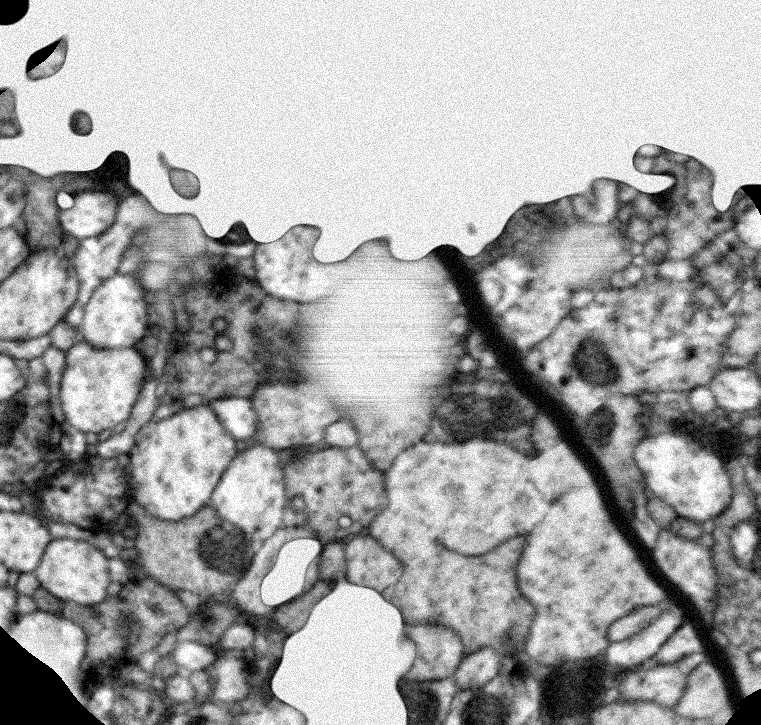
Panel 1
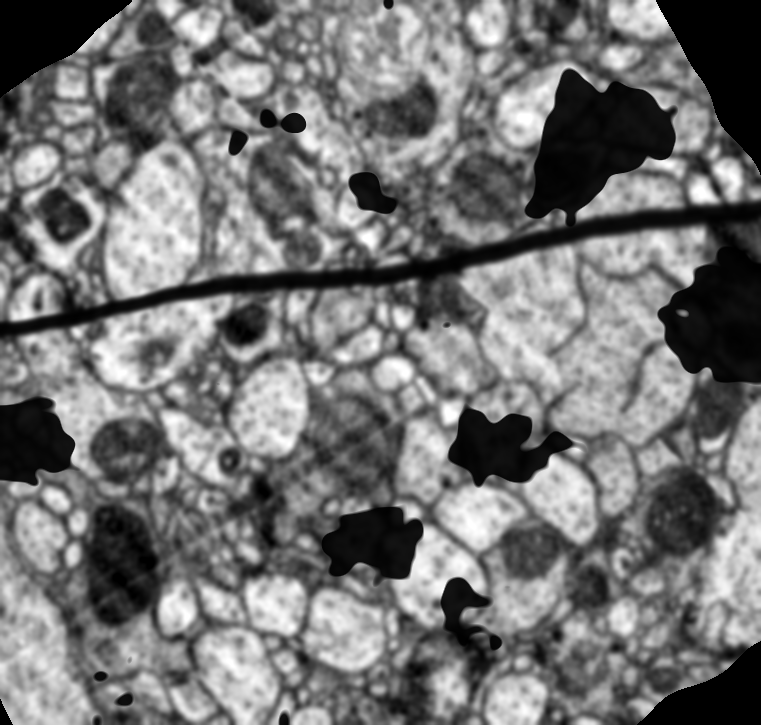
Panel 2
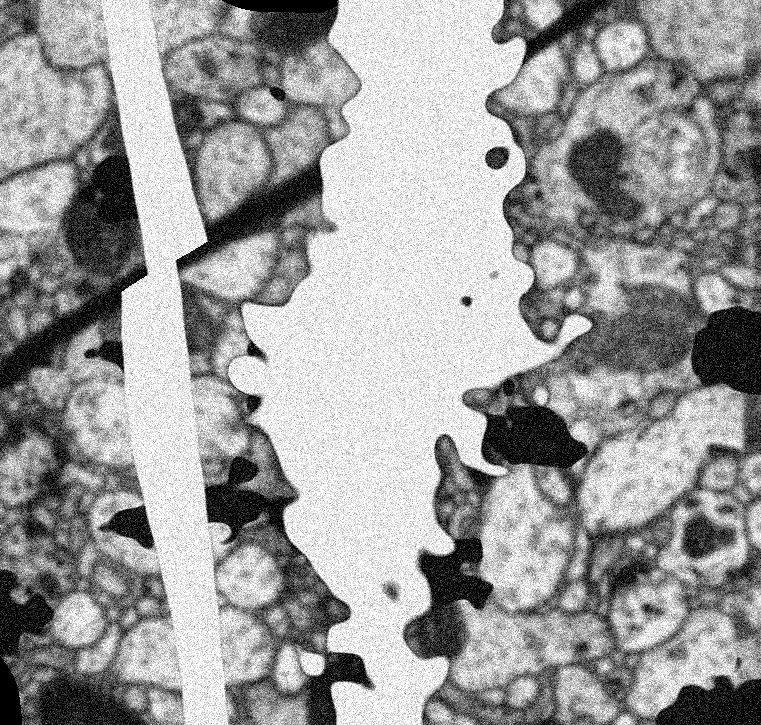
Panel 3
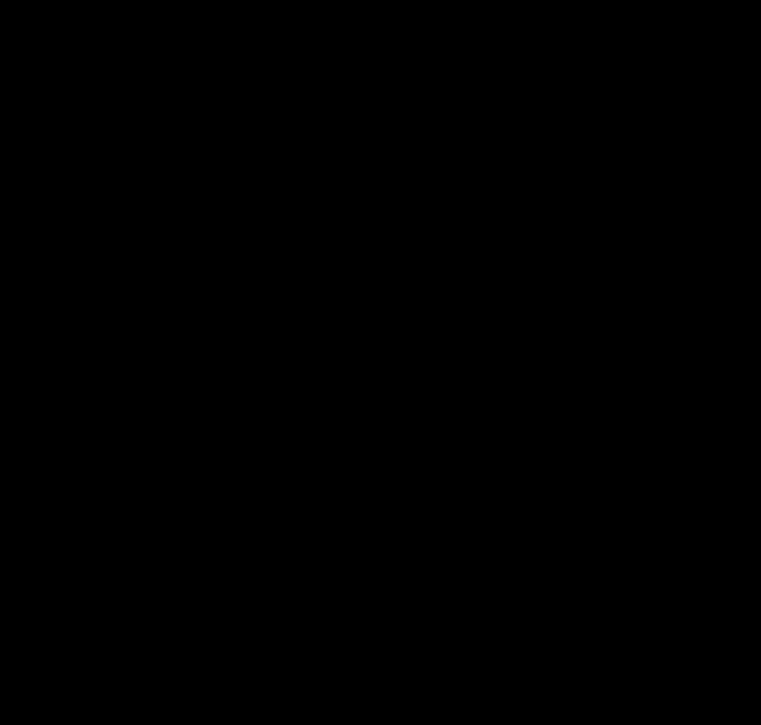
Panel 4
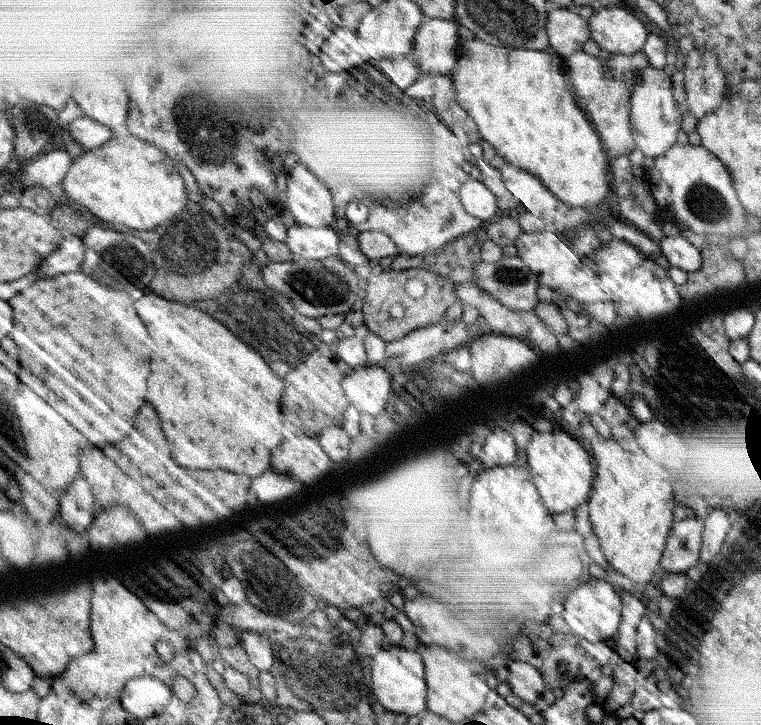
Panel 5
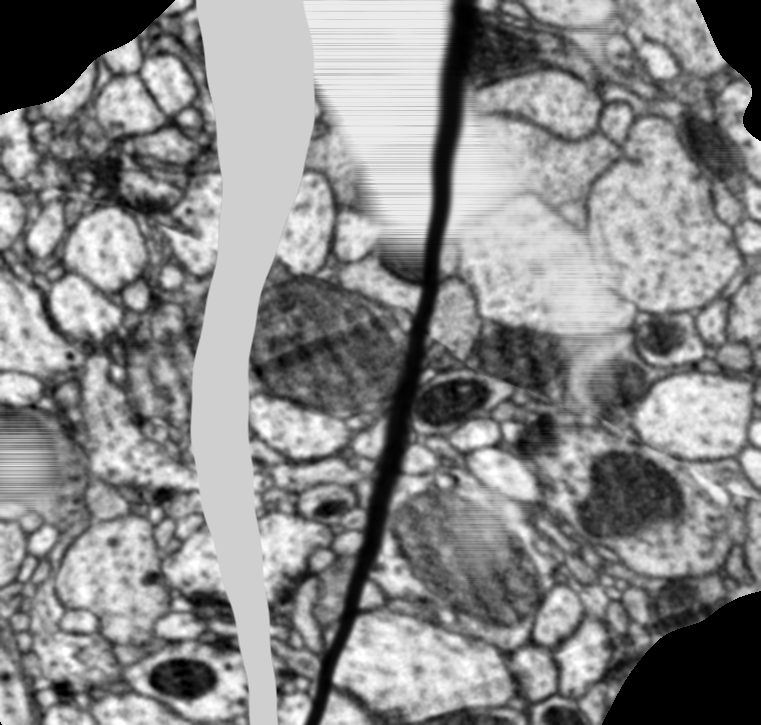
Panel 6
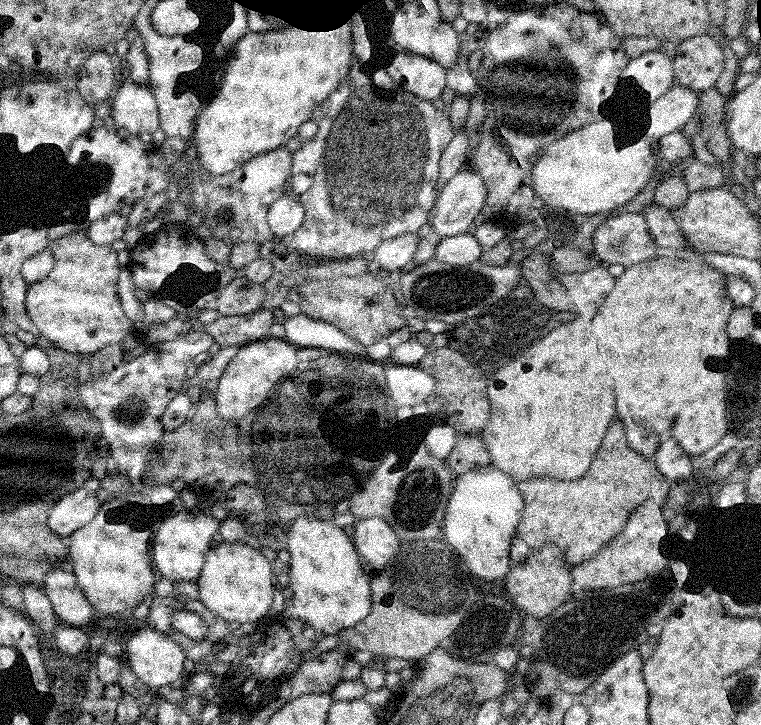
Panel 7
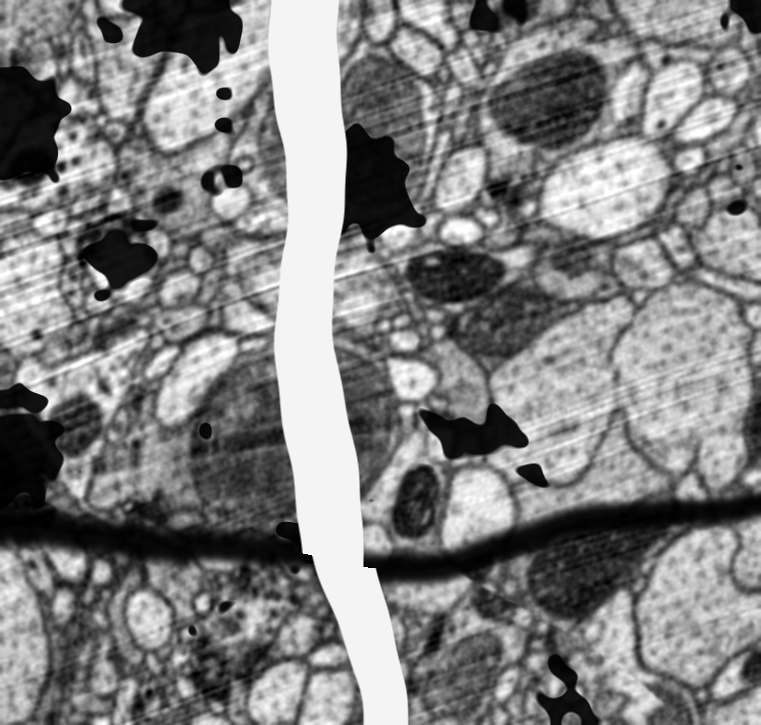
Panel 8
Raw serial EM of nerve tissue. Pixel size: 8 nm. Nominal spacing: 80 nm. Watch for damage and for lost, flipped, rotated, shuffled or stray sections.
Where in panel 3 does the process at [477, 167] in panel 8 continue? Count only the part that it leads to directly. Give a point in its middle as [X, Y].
[551, 263]

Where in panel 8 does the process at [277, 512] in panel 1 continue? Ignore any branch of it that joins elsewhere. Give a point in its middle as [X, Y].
[372, 546]

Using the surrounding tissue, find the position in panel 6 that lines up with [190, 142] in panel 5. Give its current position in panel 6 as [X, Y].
[635, 460]

